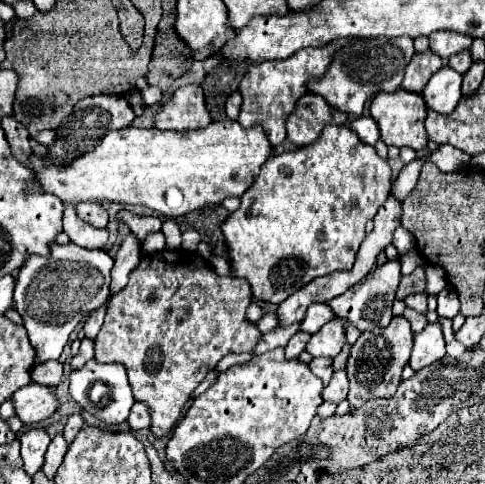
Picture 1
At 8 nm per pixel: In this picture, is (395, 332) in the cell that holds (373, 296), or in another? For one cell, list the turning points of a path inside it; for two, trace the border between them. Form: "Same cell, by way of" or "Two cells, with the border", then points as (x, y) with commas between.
Two cells, with the border (361, 332), (376, 330), (378, 327), (388, 326), (388, 323), (392, 320), (392, 317), (394, 316)

